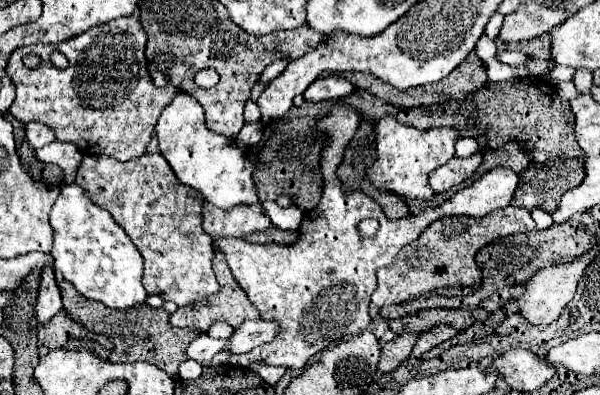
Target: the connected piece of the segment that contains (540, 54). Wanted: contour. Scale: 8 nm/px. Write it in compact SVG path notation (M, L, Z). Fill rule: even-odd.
M551 33L539 35L535 39L523 41L523 43L509 43L509 49L523 51L525 55L533 59L551 59Z

